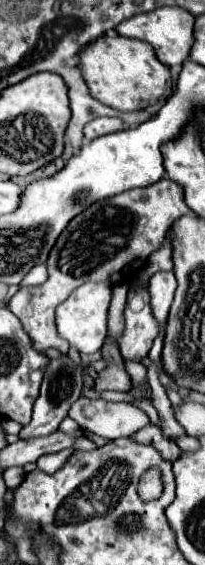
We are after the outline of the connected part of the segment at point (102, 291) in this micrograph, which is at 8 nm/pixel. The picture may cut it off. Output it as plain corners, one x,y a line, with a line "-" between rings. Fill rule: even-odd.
85,283
75,289
67,301
57,307
57,333
67,339
69,347
75,347
81,355
91,355
101,349
107,337
107,311
111,305
111,287
105,283

